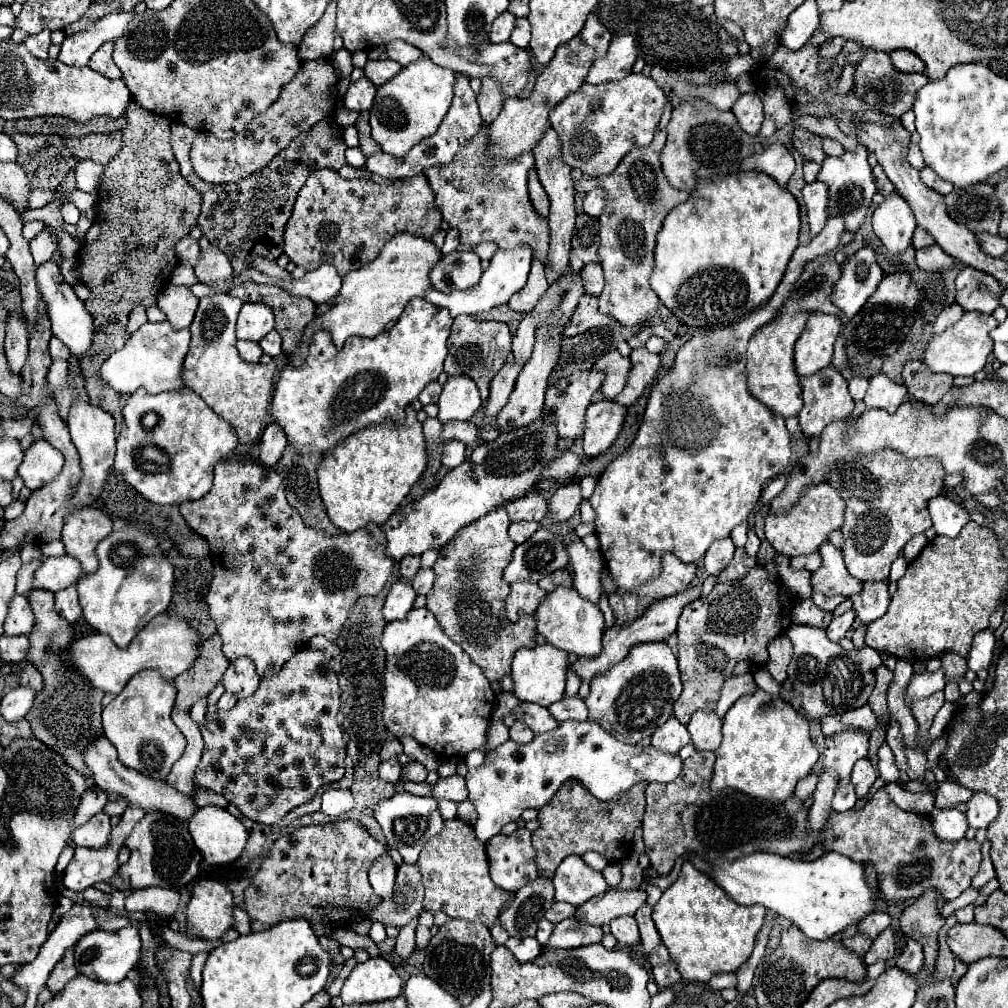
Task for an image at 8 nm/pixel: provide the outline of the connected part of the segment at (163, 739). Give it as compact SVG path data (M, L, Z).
M139 672L139 676L133 676L123 692L103 708L103 732L117 748L123 766L155 780L167 778L171 766L185 750L185 738L171 720L175 694L173 682L161 680L159 672Z

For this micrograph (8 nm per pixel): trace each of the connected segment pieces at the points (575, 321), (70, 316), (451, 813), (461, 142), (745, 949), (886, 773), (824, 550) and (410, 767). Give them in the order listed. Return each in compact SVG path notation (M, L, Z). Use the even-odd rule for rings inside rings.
M581 296L581 300L579 300L571 320L567 322L567 328L563 334L577 336L581 332L587 332L593 326L607 326L611 322L611 318L597 310L597 302L599 300L595 296Z
M47 262L37 266L37 286L47 302L47 312L49 312L49 320L51 320L51 330L53 336L59 338L75 358L83 358L87 354L87 350L93 344L93 320L89 316L89 312L85 310L83 302L75 296L73 288L65 282L59 266L55 262Z
M439 800L439 812L441 812L443 820L451 820L457 816L457 804L449 802L449 800Z
M457 76L453 88L455 88L453 104L451 104L445 120L441 122L439 130L433 136L421 140L415 148L411 148L411 152L407 156L403 156L403 160L395 160L395 156L387 156L385 152L377 152L377 154L369 156L367 164L365 164L367 170L373 172L373 168L375 168L385 178L405 178L405 176L417 176L417 174L425 172L427 168L431 168L431 166L439 166L439 164L451 162L453 156L459 152L459 148L463 148L479 132L479 128L483 126L483 118L479 114L475 94L469 88L469 78L467 76Z
M685 862L679 878L655 904L653 922L671 958L677 962L681 976L687 982L705 984L713 974L737 972L749 960L765 914L767 910L763 906L735 904L709 876L695 870L691 862Z
M883 744L879 748L879 778L883 780L883 784L891 784L899 780L899 774L901 772L893 760L893 752L889 750L887 744Z
M823 542L819 554L823 558L821 568L811 574L811 584L817 592L825 596L845 596L845 598L861 592L863 584L847 572L841 550L837 550L831 542Z
M409 762L403 766L403 772L401 772L401 782L425 782L427 778L427 770L423 764L419 762Z

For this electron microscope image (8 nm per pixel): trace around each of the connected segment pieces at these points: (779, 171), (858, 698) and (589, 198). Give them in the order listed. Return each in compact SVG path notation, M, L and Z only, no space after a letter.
M771 144L759 154L751 154L741 162L741 170L759 170L777 180L777 184L787 186L795 170L795 160L791 152L781 144Z
M793 624L787 630L787 636L793 642L789 678L793 680L795 692L803 700L803 712L807 718L843 714L867 704L875 686L875 668L881 664L881 658L875 650L863 648L855 650L855 654L843 654L843 648L831 642L825 630L811 626Z
M593 188L583 200L583 212L591 218L597 218L601 214L603 202L605 202L605 192L601 188Z

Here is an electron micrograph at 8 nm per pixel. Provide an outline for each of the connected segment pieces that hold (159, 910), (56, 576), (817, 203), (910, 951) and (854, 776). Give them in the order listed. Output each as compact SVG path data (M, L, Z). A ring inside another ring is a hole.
M145 888L145 890L133 890L125 900L127 912L155 912L159 916L171 916L177 910L179 894L165 888Z
M59 556L59 558L45 558L41 568L33 576L33 586L39 590L49 590L57 594L59 590L75 584L81 576L81 564L79 560L71 556Z
M823 182L805 184L803 200L805 200L805 206L807 206L809 236L815 238L827 222L827 186Z
M909 940L899 958L895 960L897 968L907 974L917 974L923 968L923 950L915 940Z
M867 758L855 762L853 766L853 772L851 772L851 784L855 786L855 792L857 792L857 798L865 798L873 786L873 782L877 780L877 774L875 774L875 768L871 766L871 762Z

